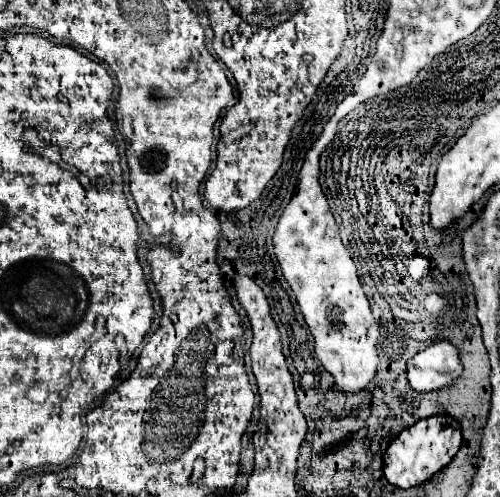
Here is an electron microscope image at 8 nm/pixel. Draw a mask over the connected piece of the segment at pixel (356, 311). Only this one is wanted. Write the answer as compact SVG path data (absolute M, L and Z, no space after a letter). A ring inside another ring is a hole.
M331 116L323 134L305 156L299 172L299 184L273 234L273 250L281 264L281 272L295 294L305 324L313 334L315 354L319 356L321 364L335 378L335 384L345 392L359 392L373 380L379 364L375 348L379 324L371 314L357 268L341 242L337 222L319 184L319 156L327 148L327 142L333 140L337 132L335 124L337 122L333 122Z

